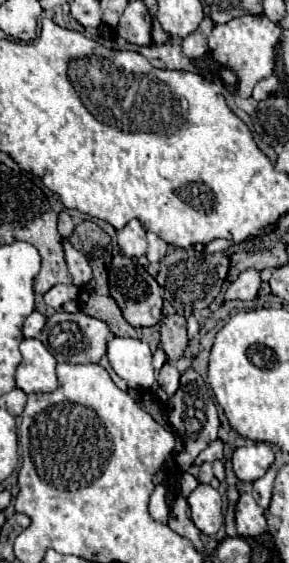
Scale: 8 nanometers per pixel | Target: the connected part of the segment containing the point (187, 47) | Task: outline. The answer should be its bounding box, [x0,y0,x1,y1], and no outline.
[183,16,213,58]

